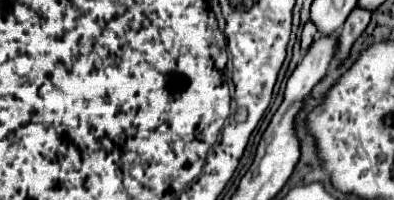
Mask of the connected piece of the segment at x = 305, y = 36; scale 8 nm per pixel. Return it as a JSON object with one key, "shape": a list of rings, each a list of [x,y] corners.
{"shape":[[[307,21],[305,27],[303,27],[303,33],[301,33],[301,47],[307,49],[309,43],[311,43],[315,37],[317,37],[317,27],[315,27],[313,21]]]}

